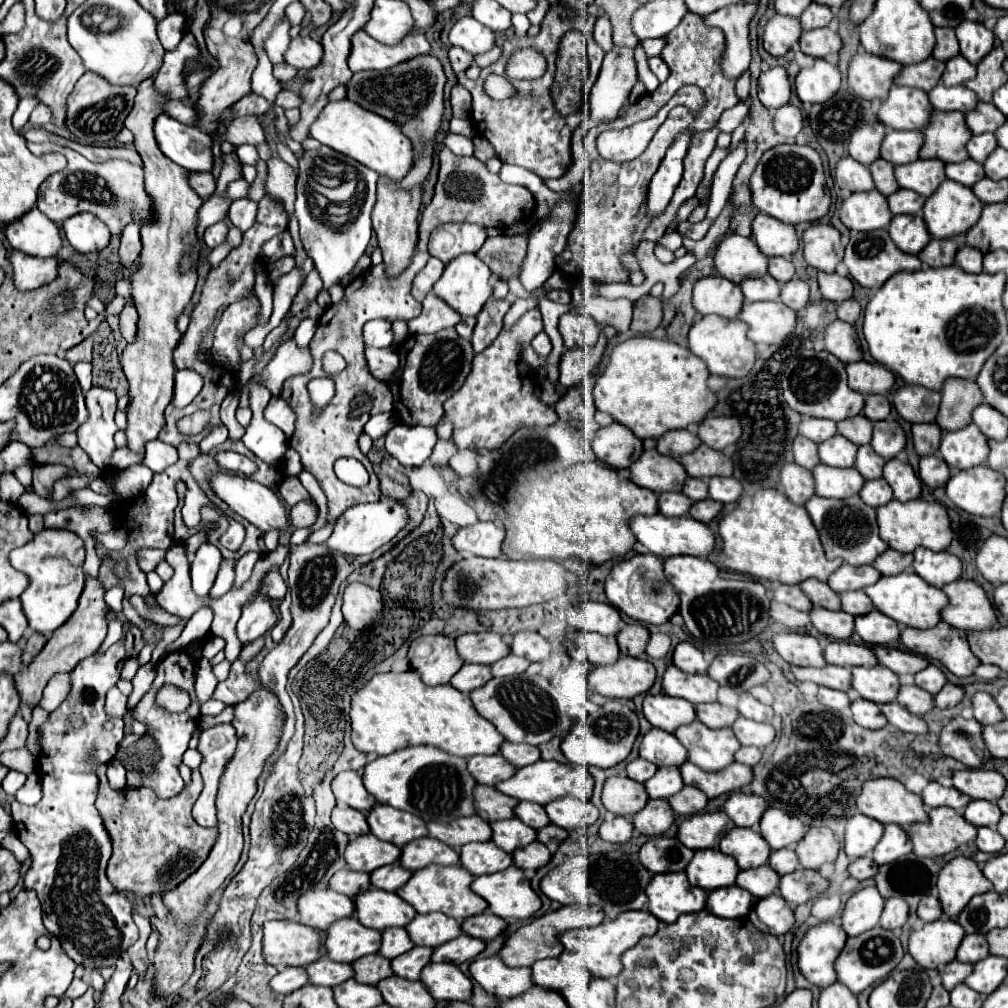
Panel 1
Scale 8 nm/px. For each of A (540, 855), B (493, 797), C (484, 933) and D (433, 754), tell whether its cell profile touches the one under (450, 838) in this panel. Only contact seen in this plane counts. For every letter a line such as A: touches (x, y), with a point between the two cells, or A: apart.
A: apart
B: touches (481, 817)
C: apart
D: touches (452, 820)

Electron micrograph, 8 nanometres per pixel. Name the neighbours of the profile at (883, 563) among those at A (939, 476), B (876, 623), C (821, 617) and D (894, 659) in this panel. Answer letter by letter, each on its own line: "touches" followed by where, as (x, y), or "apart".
A: apart
B: apart
C: apart
D: apart

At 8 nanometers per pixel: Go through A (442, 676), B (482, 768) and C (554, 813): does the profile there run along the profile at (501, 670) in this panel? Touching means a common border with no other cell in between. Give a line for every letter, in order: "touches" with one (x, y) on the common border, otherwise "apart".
A: apart
B: apart
C: apart

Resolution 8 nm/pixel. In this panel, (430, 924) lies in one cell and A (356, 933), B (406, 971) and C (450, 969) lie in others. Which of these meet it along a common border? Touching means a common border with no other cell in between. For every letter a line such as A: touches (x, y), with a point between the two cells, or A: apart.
A: apart
B: touches (424, 945)
C: apart

